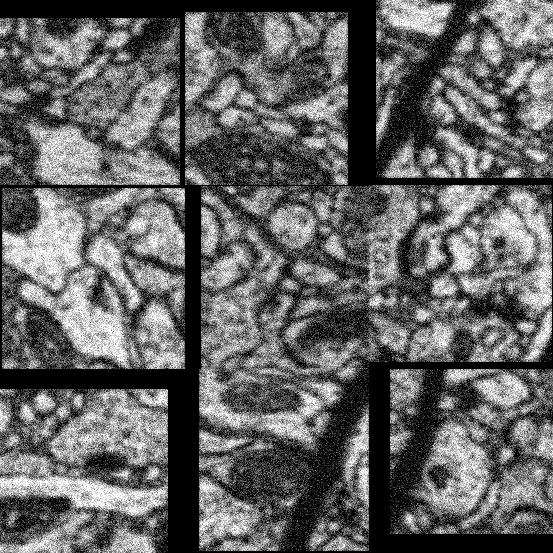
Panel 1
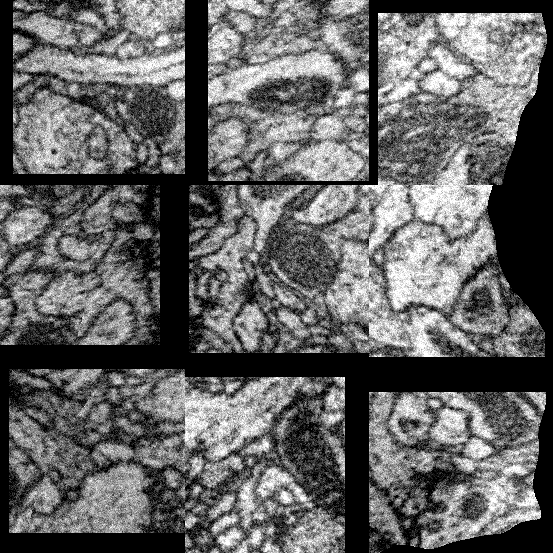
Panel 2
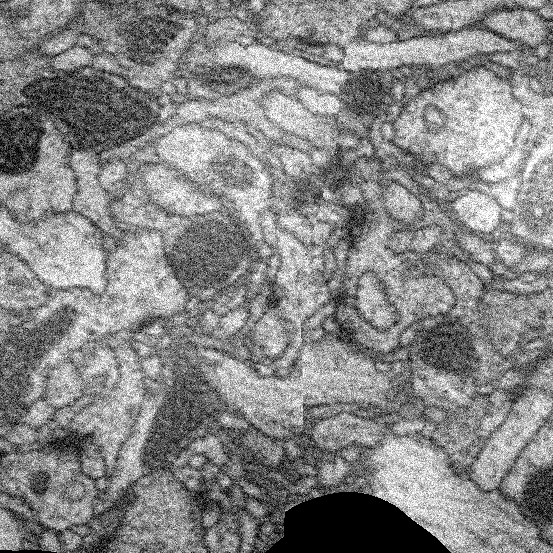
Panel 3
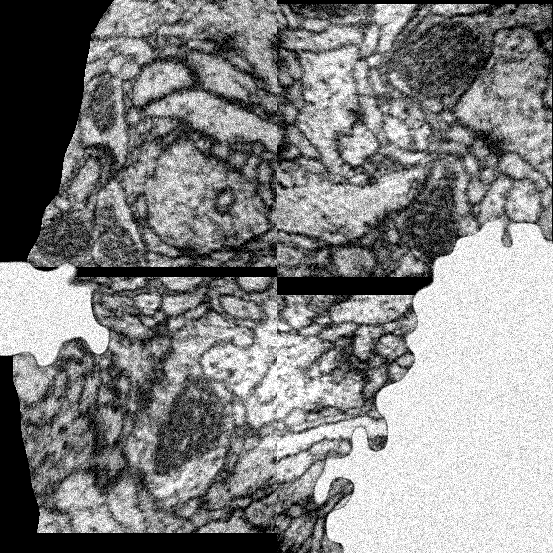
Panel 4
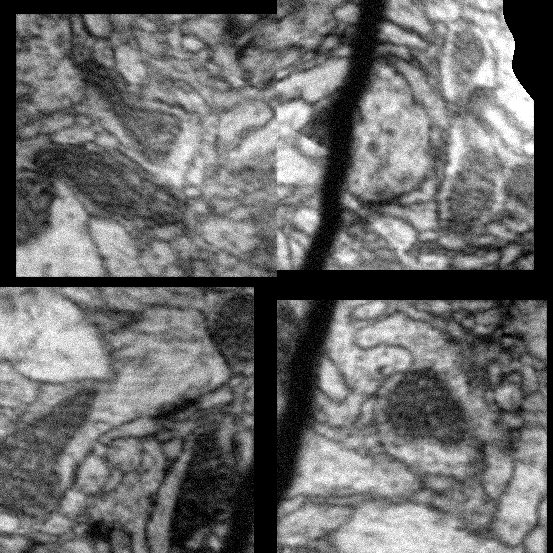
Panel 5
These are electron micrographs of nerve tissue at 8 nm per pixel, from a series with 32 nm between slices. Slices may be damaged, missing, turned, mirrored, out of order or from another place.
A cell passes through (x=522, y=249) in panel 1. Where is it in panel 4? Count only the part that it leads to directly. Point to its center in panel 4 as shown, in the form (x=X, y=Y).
(x=523, y=206)

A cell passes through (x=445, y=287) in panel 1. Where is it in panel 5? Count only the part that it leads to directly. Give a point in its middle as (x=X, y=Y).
(x=76, y=503)

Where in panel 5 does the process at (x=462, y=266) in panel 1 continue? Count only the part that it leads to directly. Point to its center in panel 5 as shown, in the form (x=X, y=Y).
(x=91, y=478)

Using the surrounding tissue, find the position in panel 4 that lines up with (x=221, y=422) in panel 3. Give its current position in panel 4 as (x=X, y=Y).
(x=398, y=239)

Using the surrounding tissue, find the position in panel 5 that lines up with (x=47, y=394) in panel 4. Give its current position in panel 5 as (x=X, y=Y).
(x=533, y=354)

